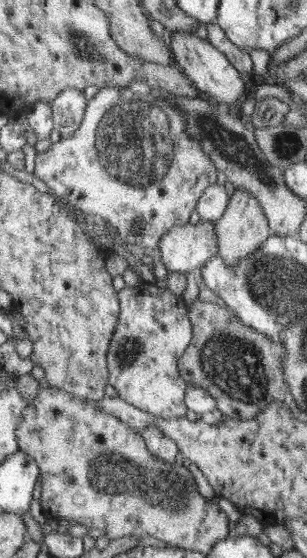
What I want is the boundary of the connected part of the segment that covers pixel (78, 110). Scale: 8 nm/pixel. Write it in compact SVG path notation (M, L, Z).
M67 88L64 92L60 93L60 96L52 102L53 115L54 115L54 128L60 133L62 138L69 138L74 135L76 130L82 125L82 121L86 117L86 110L88 108L87 98L83 91L78 88Z

